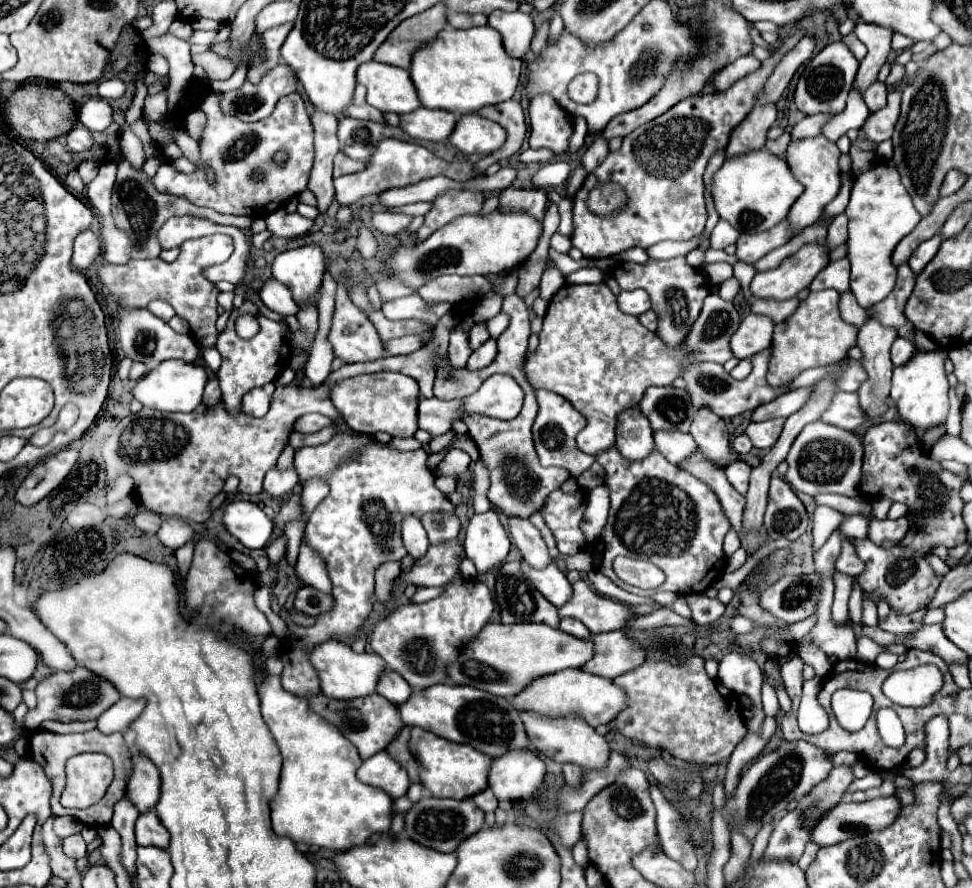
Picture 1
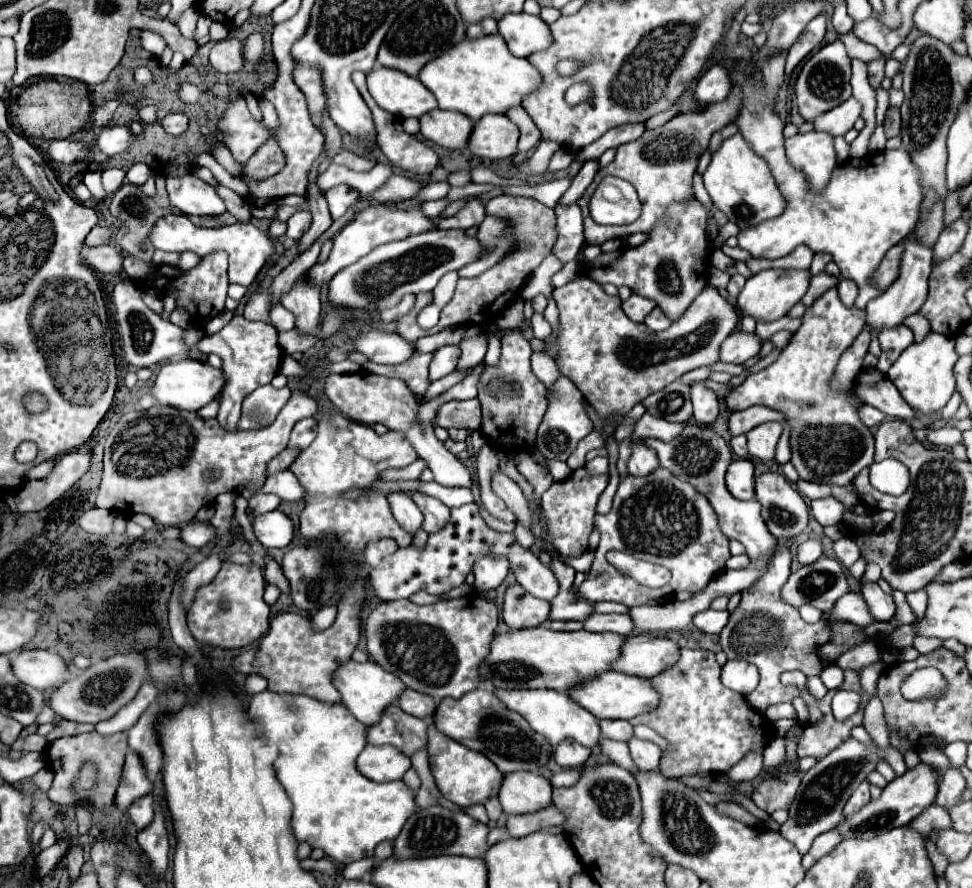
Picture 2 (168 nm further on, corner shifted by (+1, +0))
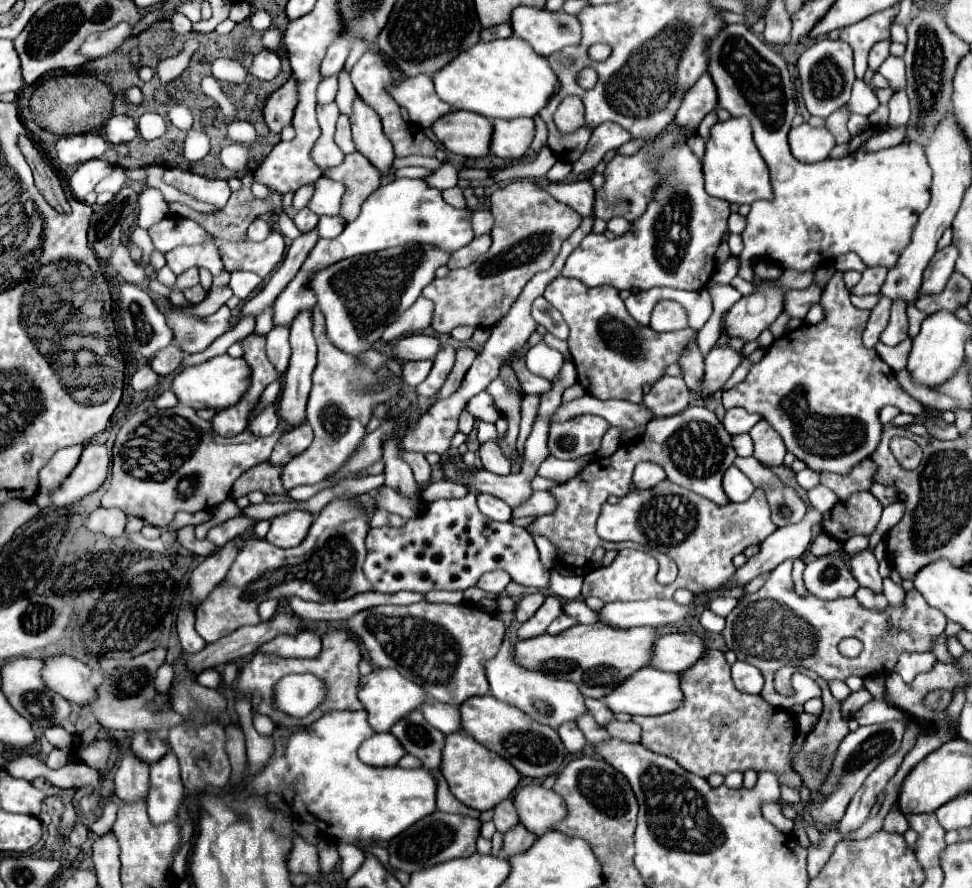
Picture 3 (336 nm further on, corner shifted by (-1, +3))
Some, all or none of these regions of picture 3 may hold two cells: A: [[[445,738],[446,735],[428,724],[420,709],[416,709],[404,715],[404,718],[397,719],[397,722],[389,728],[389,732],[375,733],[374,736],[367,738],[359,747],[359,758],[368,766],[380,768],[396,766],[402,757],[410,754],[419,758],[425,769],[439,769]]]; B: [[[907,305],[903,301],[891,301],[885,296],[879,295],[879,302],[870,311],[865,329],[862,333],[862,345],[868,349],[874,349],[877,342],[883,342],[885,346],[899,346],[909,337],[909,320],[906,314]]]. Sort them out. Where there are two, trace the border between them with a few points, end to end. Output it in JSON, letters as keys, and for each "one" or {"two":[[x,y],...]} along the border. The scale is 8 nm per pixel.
{"A":{"two":[[388,733],[396,739],[407,753]]},"B":{"two":[[893,301],[890,306],[888,321],[879,334],[879,341]]}}

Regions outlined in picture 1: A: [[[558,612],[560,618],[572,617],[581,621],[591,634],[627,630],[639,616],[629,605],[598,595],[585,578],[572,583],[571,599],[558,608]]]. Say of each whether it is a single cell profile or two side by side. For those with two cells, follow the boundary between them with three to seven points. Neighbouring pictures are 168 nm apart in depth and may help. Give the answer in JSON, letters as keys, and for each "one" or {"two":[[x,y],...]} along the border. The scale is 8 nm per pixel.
{"A":"one"}

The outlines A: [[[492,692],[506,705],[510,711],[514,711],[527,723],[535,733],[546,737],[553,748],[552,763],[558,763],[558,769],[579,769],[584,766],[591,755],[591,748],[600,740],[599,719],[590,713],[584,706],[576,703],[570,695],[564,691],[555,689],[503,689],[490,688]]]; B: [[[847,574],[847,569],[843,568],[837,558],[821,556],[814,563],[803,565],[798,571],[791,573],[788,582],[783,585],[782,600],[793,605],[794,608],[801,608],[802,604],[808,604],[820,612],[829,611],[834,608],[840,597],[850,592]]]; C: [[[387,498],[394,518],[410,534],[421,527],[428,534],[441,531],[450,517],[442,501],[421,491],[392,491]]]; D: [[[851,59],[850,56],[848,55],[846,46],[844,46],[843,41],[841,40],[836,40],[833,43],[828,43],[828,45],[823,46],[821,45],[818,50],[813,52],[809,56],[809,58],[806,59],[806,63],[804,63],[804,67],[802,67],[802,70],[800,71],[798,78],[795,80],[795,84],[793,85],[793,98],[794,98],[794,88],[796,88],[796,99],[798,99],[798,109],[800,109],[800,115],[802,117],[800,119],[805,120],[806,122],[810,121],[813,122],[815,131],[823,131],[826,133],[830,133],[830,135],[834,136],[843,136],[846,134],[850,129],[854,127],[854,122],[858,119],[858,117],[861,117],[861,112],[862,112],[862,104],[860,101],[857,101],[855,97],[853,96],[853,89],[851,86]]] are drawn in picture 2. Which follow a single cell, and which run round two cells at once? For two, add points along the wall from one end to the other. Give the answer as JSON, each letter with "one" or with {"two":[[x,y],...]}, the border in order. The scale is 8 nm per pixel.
{"A":{"two":[[553,748],[563,739],[567,738],[574,739],[590,748]]},"B":"one","C":{"two":[[411,492],[410,496],[422,515],[421,526]]},"D":{"two":[[853,96],[816,116],[813,122]]}}

